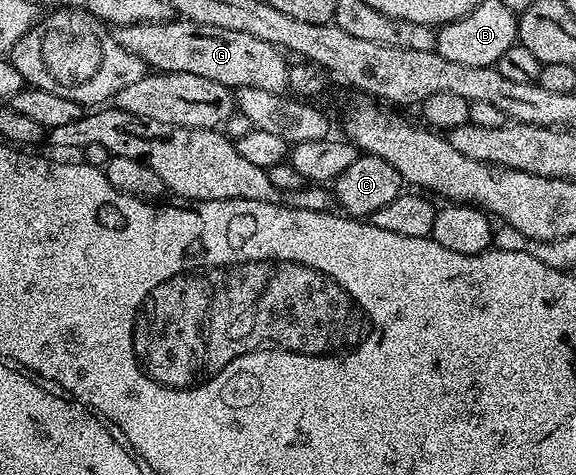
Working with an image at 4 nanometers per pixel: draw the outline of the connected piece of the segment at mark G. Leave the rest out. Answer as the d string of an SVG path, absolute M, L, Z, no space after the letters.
M167 18L151 24L120 24L113 29L113 34L126 52L138 56L155 73L200 74L200 78L212 78L212 82L220 82L220 86L228 86L232 90L251 88L269 92L287 91L288 60L282 57L285 56L283 49L272 42L255 38L253 34L240 34L240 30L223 30L221 26L204 26L185 18Z

